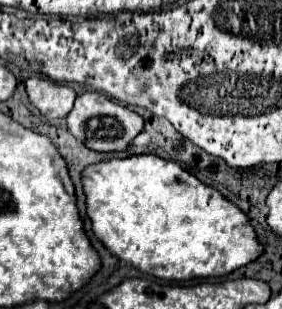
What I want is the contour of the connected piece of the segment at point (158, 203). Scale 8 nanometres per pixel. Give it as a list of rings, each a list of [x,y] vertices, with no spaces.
[[[134,155],[90,165],[82,173],[86,207],[96,237],[122,261],[132,263],[142,273],[166,281],[190,281],[224,277],[256,261],[264,245],[260,243],[248,217],[216,189],[204,185],[180,165],[158,155]]]

